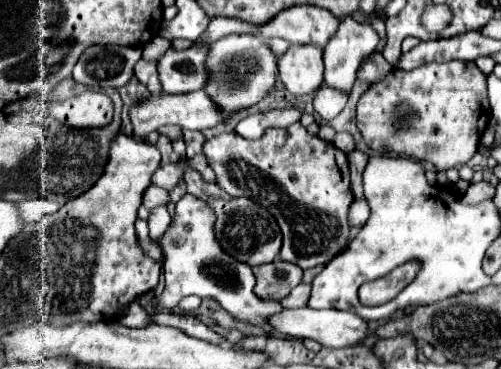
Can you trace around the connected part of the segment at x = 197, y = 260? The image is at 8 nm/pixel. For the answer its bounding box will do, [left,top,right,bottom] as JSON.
[154,193,284,333]

